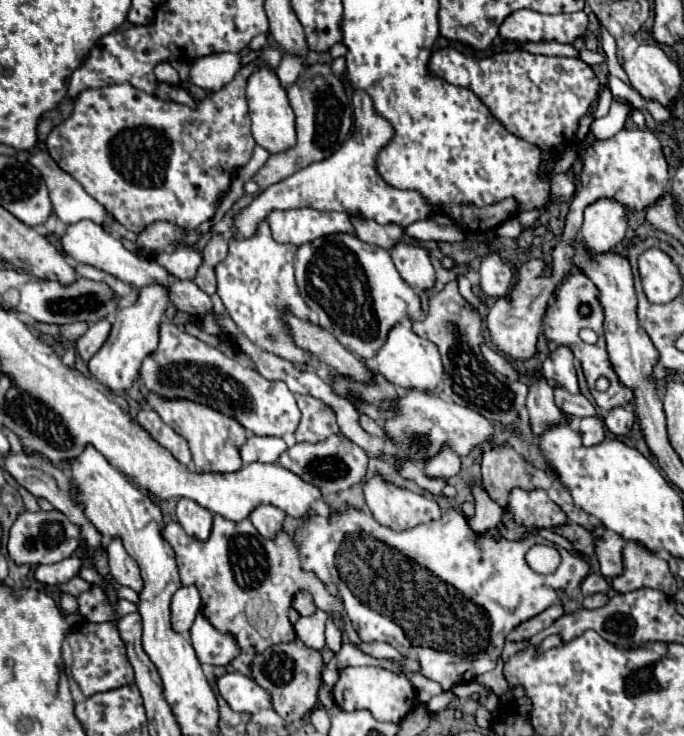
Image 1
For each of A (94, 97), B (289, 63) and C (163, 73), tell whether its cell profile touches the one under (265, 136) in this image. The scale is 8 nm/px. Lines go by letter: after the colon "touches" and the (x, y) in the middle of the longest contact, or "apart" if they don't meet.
A: touches (247, 100)
B: touches (279, 81)
C: apart

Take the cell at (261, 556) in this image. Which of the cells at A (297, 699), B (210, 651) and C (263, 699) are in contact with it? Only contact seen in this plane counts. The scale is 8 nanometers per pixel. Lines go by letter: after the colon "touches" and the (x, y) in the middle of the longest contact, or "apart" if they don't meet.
A: touches (266, 649)
B: touches (222, 633)
C: touches (242, 673)

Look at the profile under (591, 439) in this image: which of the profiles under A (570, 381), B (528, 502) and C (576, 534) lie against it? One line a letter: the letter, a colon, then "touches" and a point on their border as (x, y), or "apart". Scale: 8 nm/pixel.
A: apart
B: apart
C: apart

